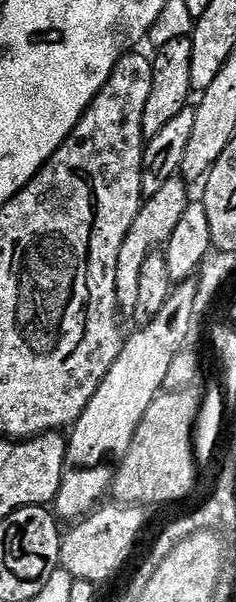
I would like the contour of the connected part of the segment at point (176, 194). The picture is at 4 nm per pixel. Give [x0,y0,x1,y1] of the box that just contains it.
[116,176,192,316]

